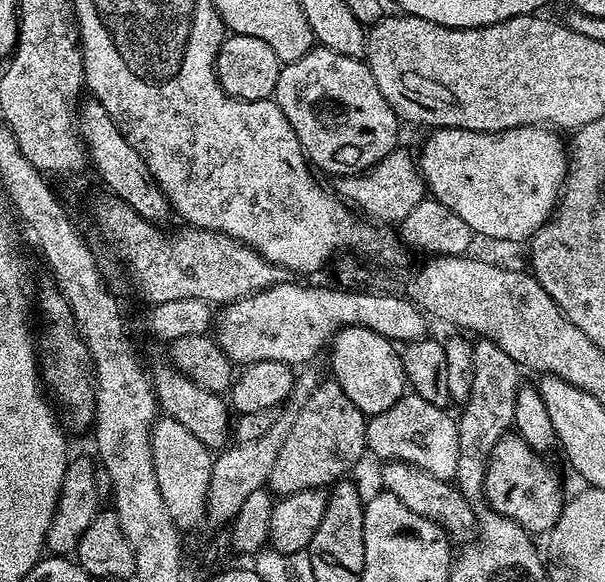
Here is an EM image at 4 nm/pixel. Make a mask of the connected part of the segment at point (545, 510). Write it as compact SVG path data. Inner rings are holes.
M507 435L492 447L492 455L486 459L486 478L484 479L484 501L489 508L495 509L500 515L512 519L522 529L531 535L549 534L555 523L560 519L564 496L562 489L558 486L558 477L545 465L543 458L530 449L528 443L517 435Z

